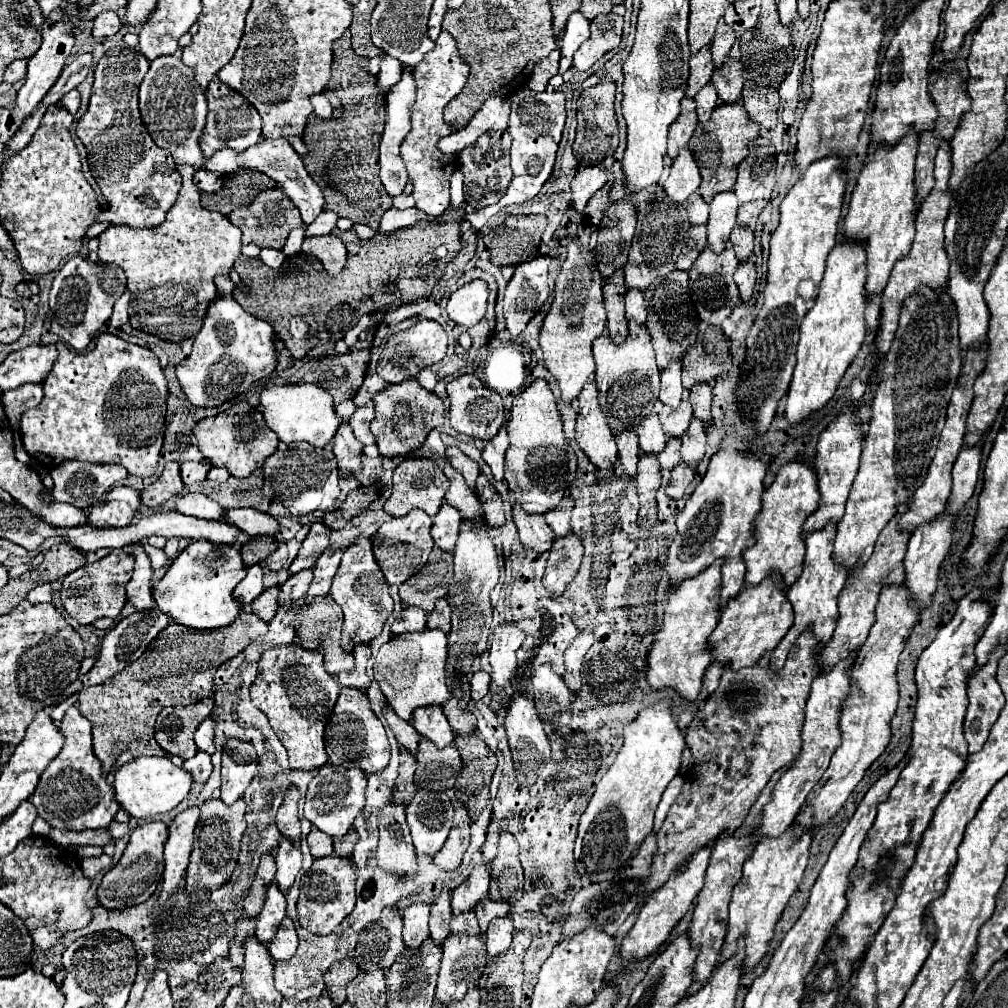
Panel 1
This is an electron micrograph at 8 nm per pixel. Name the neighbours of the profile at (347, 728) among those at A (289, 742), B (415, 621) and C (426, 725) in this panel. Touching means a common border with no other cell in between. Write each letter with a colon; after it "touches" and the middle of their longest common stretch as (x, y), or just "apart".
A: touches (324, 730)
B: apart
C: apart

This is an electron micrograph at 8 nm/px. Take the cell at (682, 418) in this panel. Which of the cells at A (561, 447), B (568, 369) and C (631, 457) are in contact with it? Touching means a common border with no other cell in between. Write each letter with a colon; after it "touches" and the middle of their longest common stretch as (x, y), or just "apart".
A: apart
B: apart
C: apart

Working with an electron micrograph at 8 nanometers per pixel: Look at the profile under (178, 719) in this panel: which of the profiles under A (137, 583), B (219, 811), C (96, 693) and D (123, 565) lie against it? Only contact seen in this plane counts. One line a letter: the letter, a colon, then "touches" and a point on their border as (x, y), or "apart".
A: apart
B: apart
C: touches (172, 706)
D: apart

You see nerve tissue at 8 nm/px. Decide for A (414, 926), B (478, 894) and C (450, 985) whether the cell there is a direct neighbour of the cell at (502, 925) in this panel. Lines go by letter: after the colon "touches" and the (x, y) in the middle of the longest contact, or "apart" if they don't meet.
A: apart
B: apart
C: touches (485, 945)

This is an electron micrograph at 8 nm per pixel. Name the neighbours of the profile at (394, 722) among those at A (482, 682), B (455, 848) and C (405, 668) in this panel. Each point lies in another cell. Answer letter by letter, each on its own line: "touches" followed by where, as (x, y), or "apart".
A: apart
B: apart
C: touches (396, 713)

